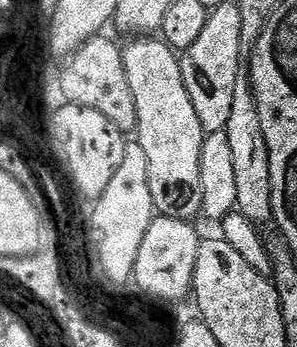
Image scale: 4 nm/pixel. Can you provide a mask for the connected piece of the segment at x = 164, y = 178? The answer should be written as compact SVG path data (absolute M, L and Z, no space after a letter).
M139 36L125 46L123 50L123 59L125 60L125 72L129 76L129 88L133 88L133 100L137 100L137 124L135 130L137 131L137 140L141 144L141 148L145 148L145 160L149 164L149 192L153 196L153 204L156 211L162 217L176 218L177 220L185 220L191 222L195 217L200 217L203 214L203 193L201 192L201 148L203 147L203 140L205 131L201 120L197 120L197 112L193 109L193 100L189 100L189 92L185 88L185 80L181 76L181 68L179 67L180 55L172 50L166 42L160 40L155 36Z

